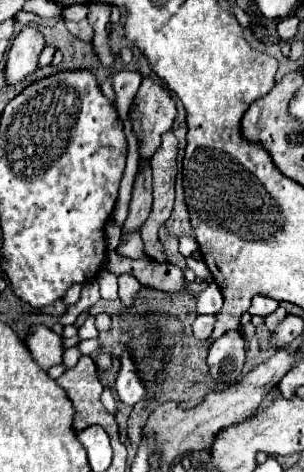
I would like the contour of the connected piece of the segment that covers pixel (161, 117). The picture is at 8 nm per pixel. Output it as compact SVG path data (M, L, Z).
M143 79L135 105L129 111L129 121L139 139L141 159L151 159L161 145L161 135L173 127L177 115L175 101L167 89L153 79Z

